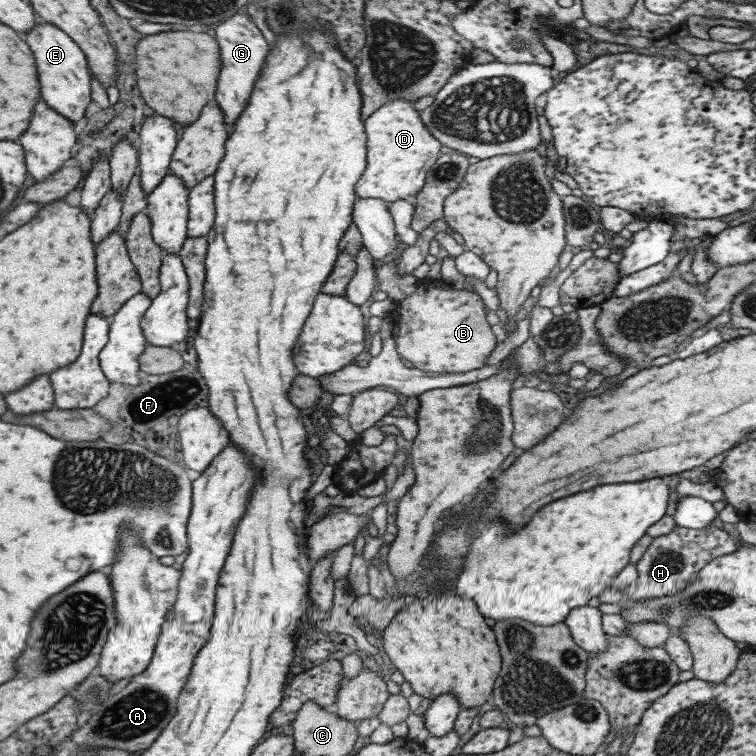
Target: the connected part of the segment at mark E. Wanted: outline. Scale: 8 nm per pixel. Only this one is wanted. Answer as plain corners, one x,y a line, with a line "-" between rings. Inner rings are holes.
40,19
35,22
35,26
29,32
21,36
31,49
37,76
39,76
37,81
41,88
41,98
45,100
45,104
71,123
81,120
85,116
87,104
91,102
90,69
81,49
69,38
69,35

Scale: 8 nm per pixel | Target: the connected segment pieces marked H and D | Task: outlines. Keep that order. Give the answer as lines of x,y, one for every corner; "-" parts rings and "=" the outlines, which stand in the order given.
712,523
703,529
688,529
675,525
671,532
651,539
641,558
635,562
637,578
629,584
626,595
635,599
649,599
669,595
683,589
693,575
713,558
729,554
738,547
738,541
728,529
716,528
=
393,98
387,100
363,120
366,136
365,168
354,186
357,198
377,198
386,204
410,200
423,187
428,168
441,154
443,146
423,126
419,112
413,109
415,100

